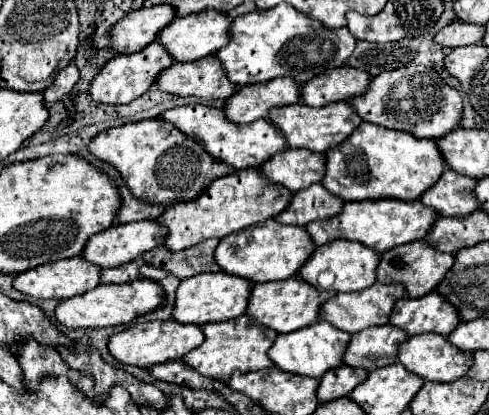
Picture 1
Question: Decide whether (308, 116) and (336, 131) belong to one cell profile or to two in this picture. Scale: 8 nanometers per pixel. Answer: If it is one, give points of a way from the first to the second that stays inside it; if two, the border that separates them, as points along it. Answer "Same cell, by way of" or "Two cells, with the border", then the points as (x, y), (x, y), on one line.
Same cell, by way of (334, 123)

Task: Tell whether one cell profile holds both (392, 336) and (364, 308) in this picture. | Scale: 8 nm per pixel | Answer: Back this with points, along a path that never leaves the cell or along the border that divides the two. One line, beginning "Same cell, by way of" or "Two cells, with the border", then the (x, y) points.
Two cells, with the border (352, 334), (360, 333), (365, 329), (369, 329), (369, 327), (376, 327), (389, 324)

